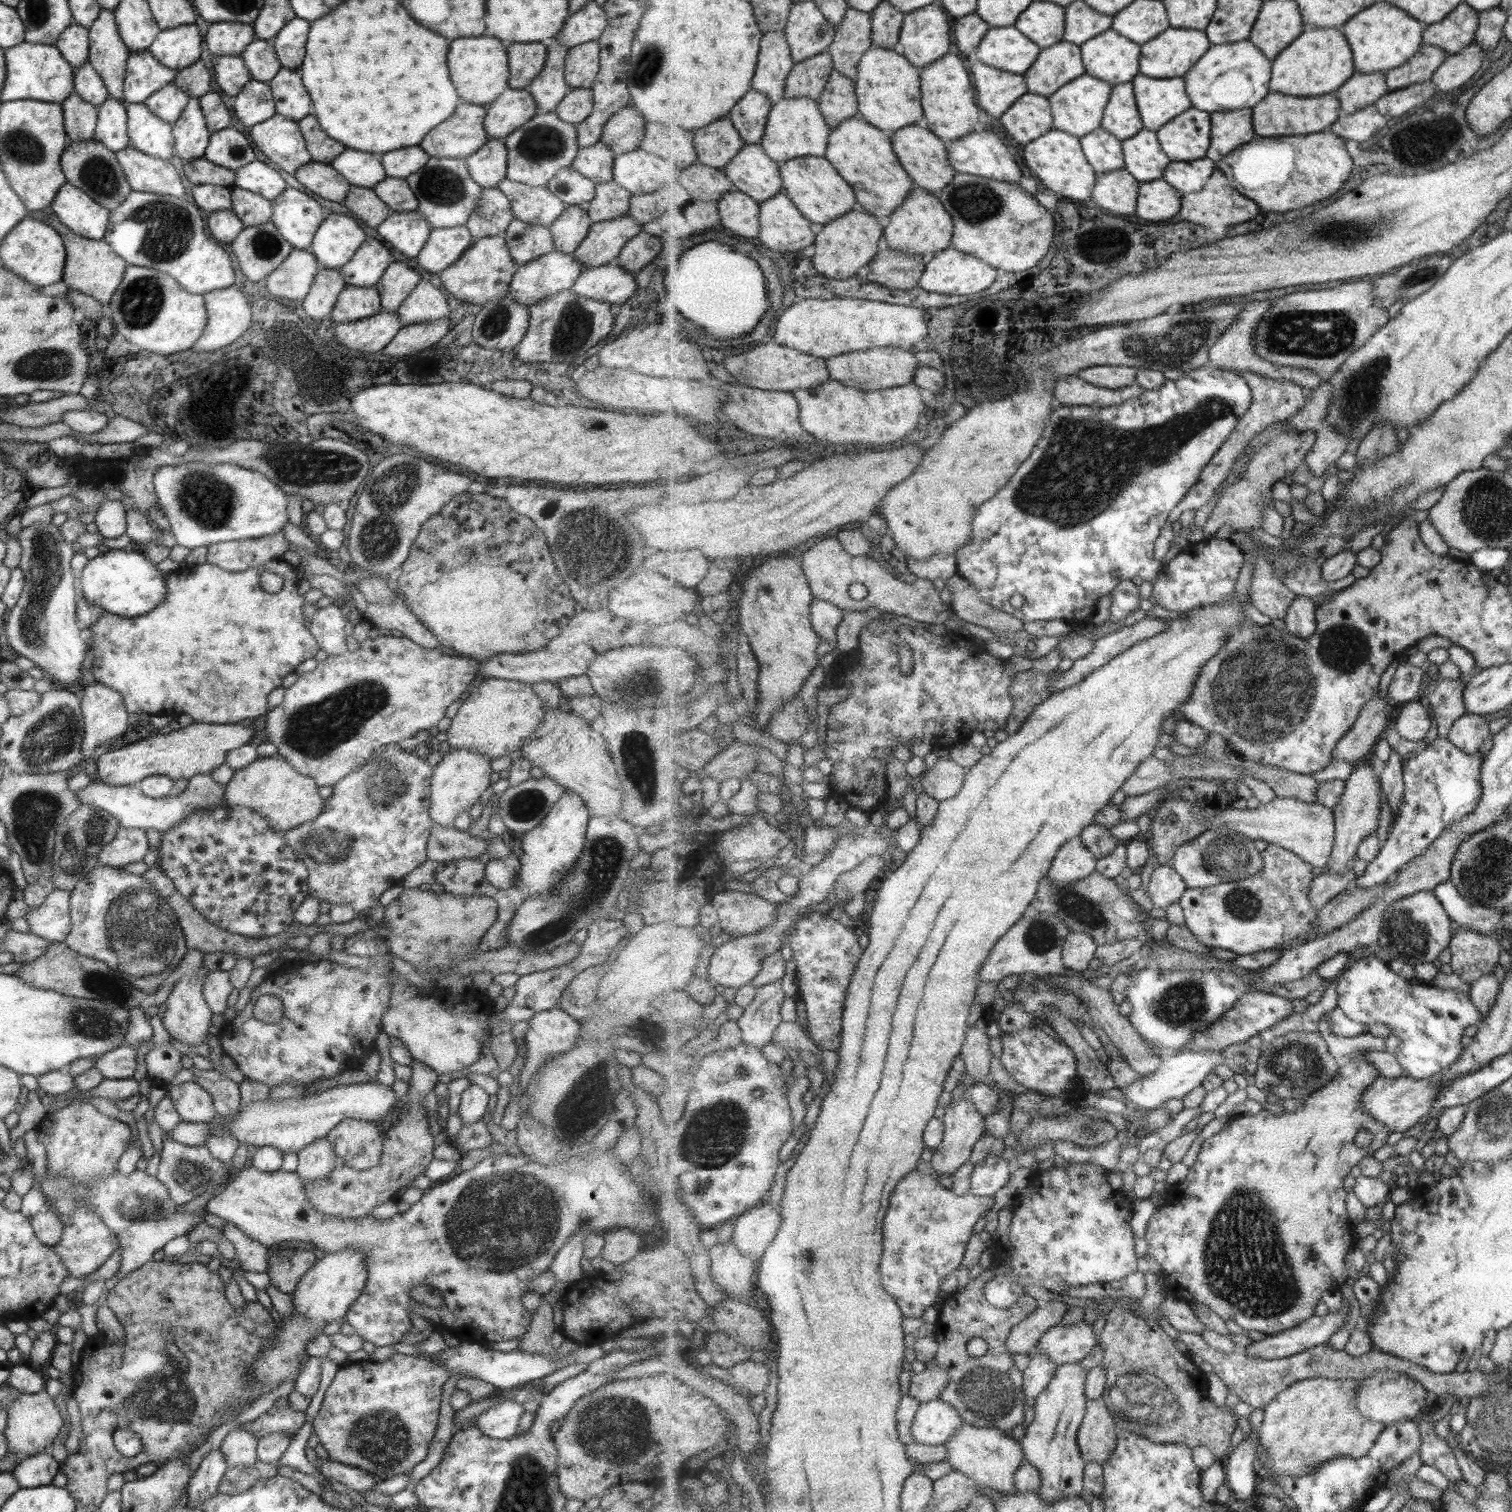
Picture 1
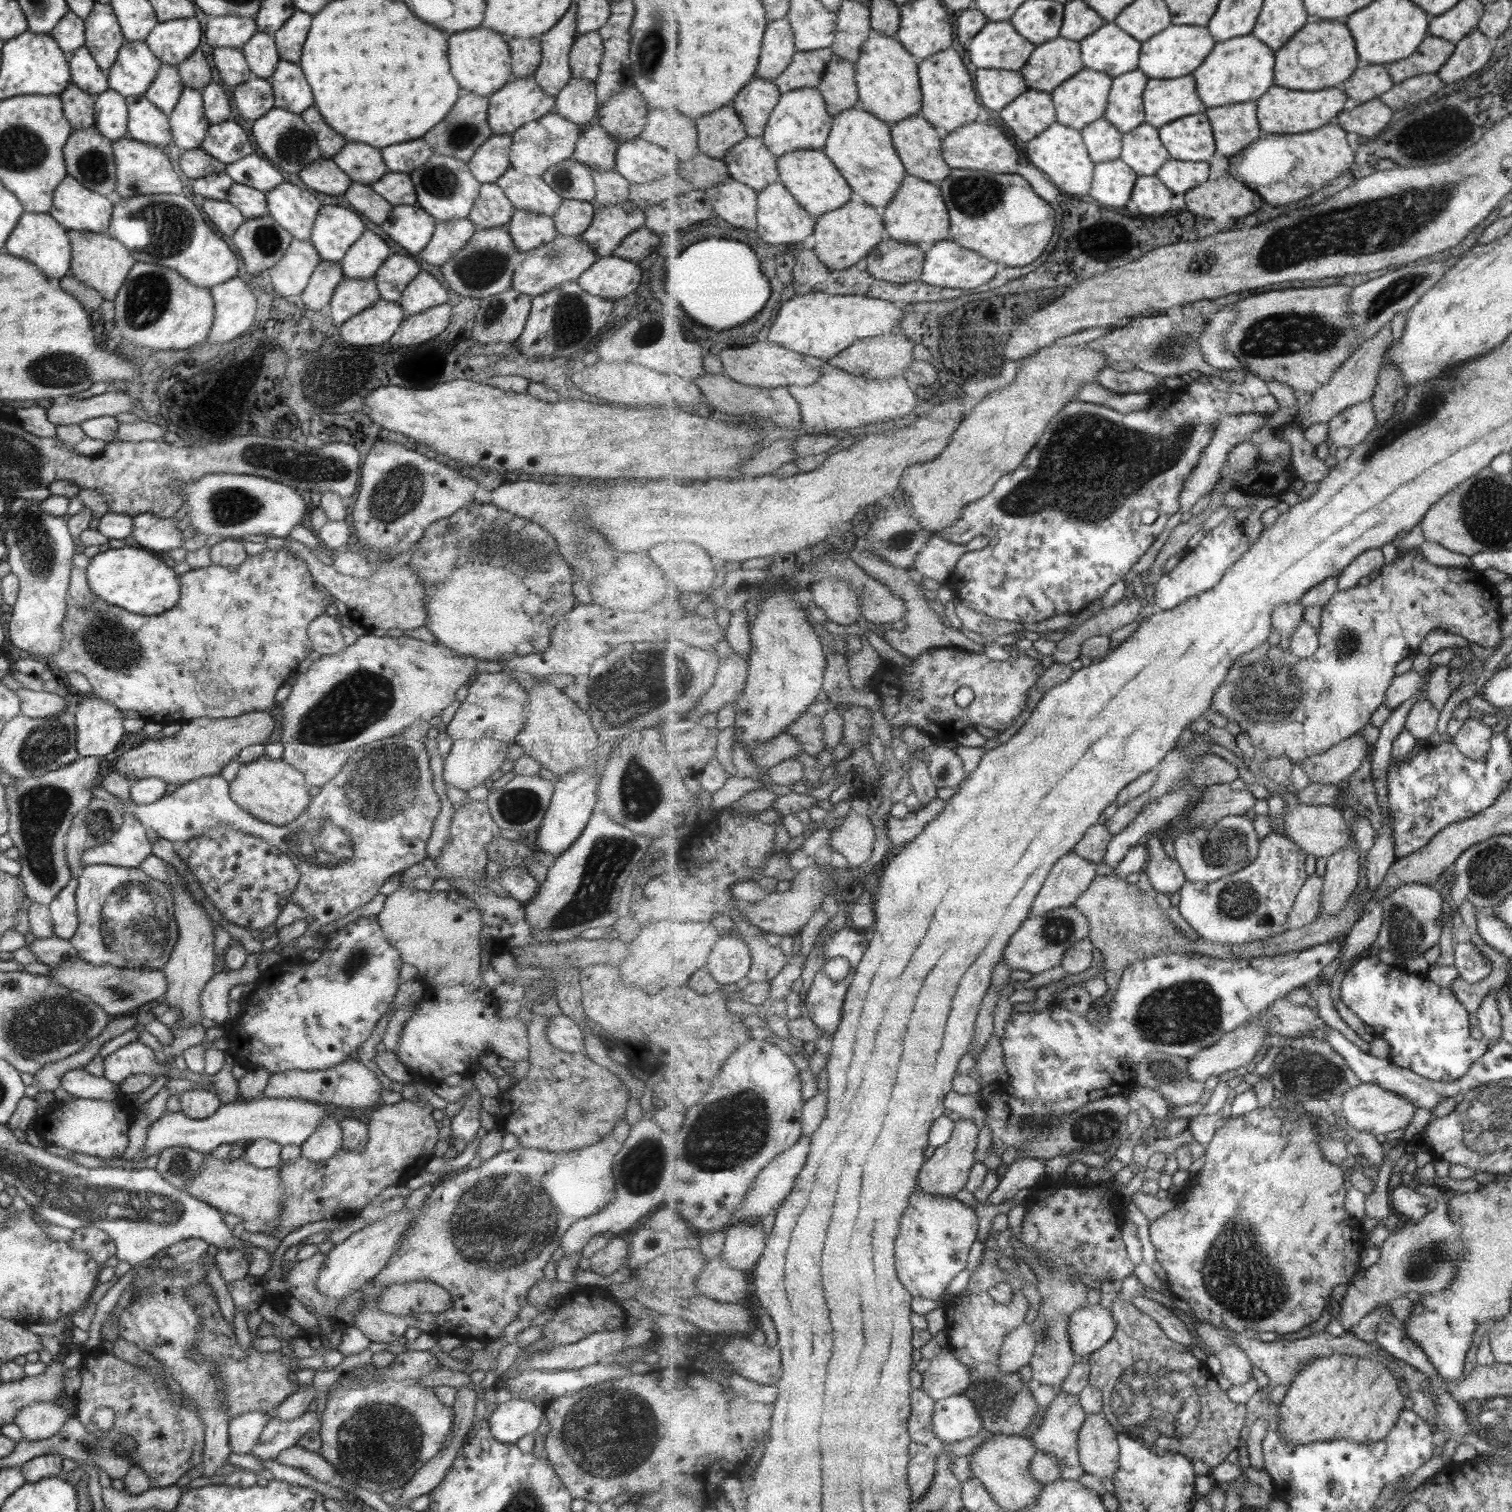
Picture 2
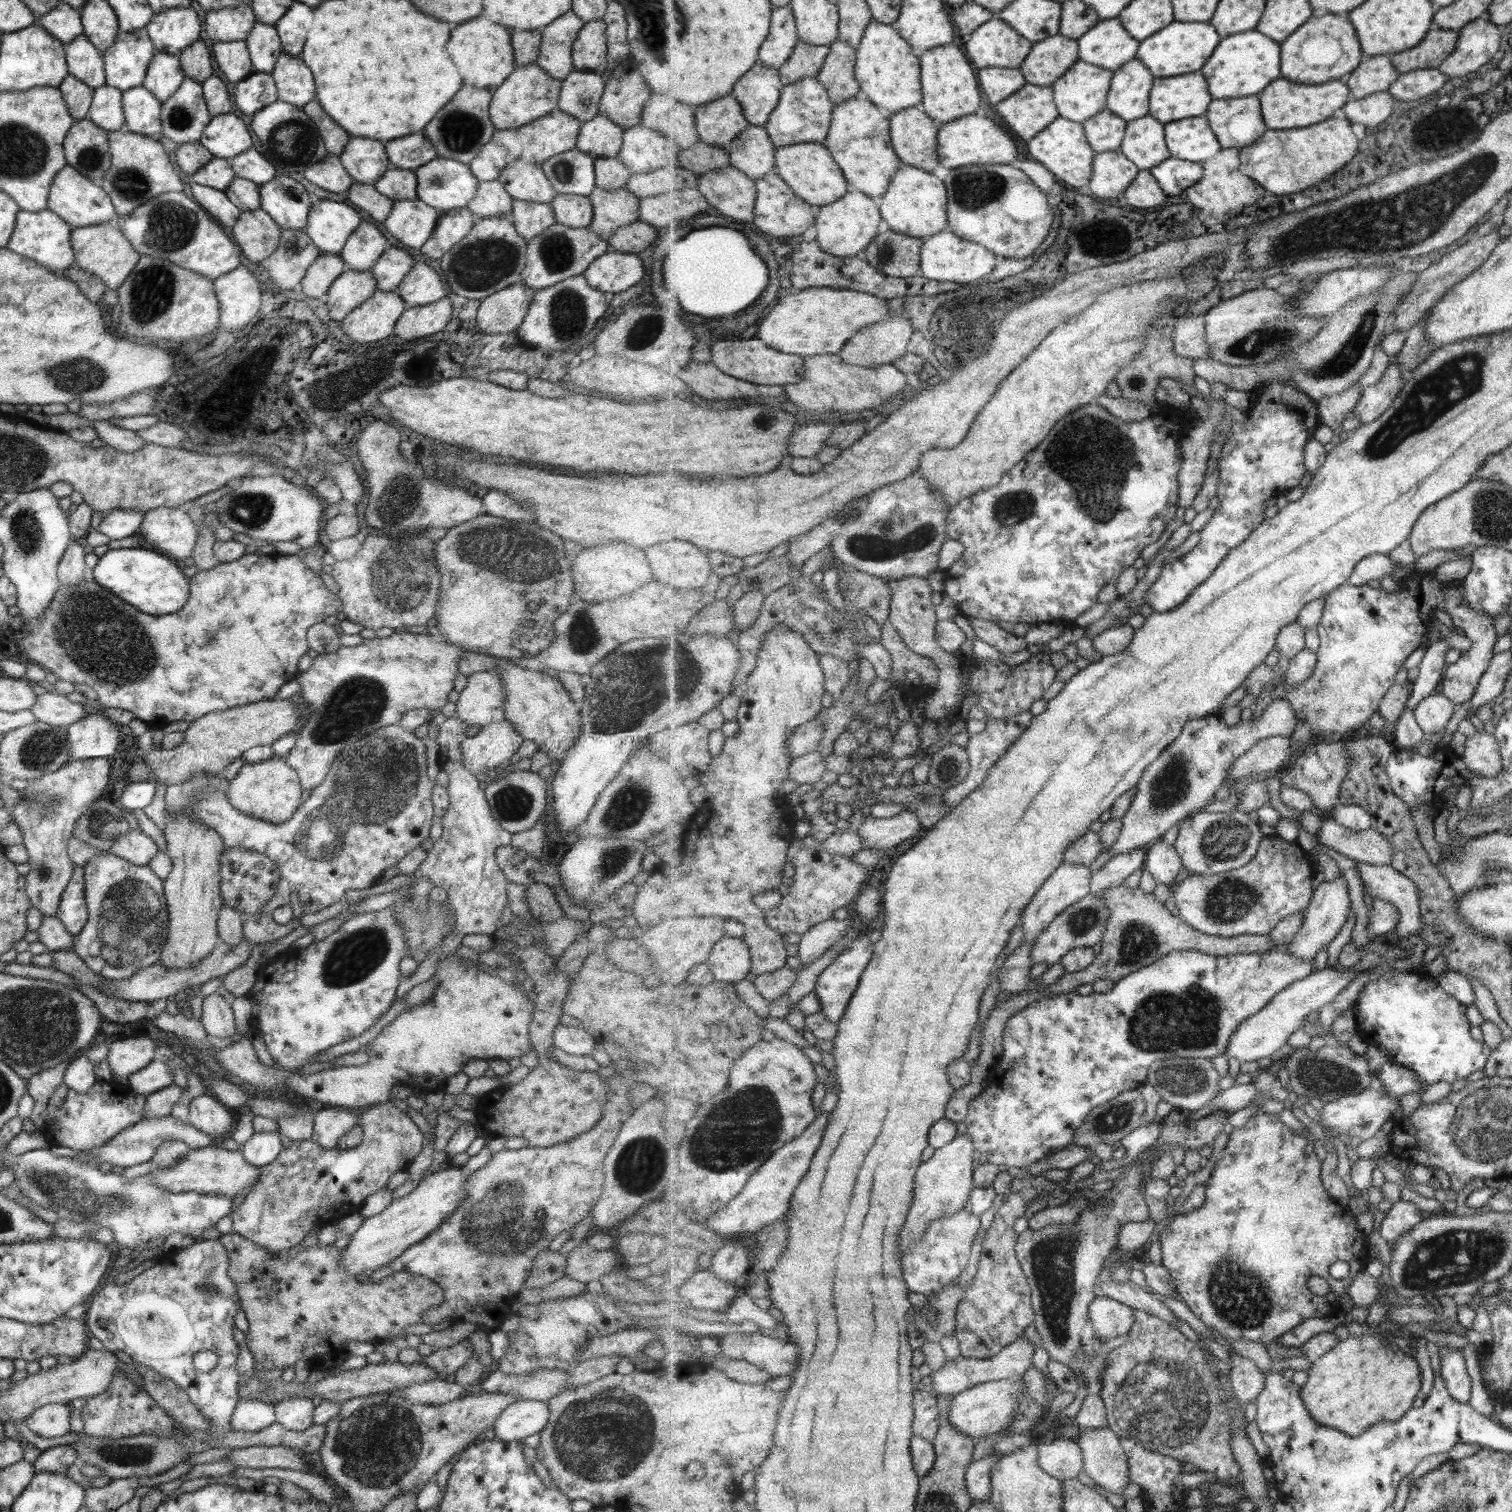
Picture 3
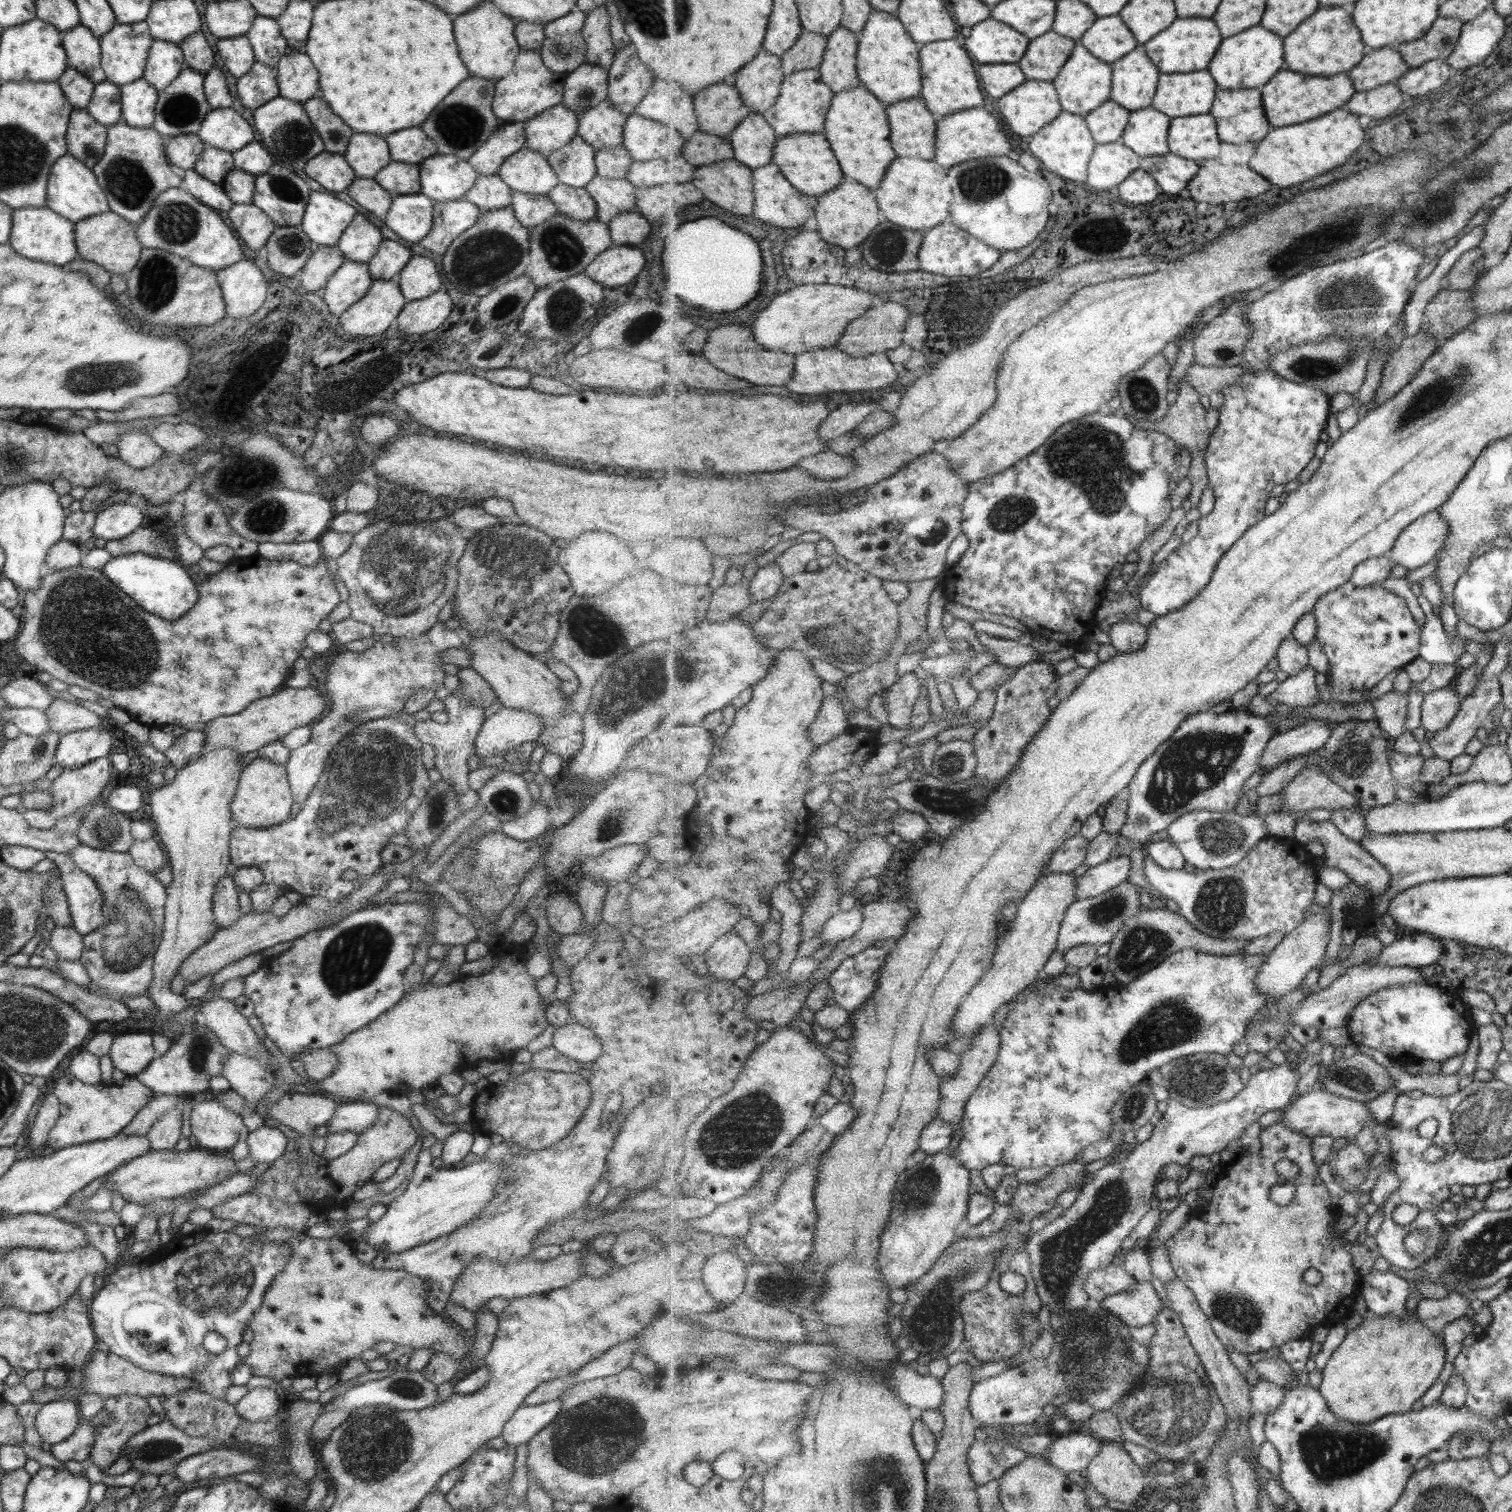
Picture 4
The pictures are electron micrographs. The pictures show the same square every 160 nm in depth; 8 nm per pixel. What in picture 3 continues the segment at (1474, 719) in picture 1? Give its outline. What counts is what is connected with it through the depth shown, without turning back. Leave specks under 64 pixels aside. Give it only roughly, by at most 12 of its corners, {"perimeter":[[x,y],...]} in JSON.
{"perimeter":[[1475,731],[1463,743],[1463,766],[1493,778],[1500,770],[1494,736]]}

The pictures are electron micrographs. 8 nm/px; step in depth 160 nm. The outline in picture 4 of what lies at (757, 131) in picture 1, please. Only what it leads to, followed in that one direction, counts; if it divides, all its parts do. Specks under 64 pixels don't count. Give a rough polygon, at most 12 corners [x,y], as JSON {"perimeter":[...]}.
{"perimeter":[[763,48],[733,76],[764,114],[780,98],[782,57]]}

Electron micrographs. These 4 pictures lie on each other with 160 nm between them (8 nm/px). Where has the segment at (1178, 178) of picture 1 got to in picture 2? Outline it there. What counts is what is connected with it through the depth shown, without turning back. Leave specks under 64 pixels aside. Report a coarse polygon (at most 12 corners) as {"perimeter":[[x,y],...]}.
{"perimeter":[[1172,158],[1157,176],[1174,194],[1208,182],[1210,164]]}

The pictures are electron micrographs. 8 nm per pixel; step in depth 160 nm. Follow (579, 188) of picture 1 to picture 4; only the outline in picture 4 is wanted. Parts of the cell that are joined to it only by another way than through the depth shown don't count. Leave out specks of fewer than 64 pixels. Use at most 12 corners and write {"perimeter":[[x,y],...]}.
{"perimeter":[[575,135],[546,161],[558,184],[584,188],[595,150]]}

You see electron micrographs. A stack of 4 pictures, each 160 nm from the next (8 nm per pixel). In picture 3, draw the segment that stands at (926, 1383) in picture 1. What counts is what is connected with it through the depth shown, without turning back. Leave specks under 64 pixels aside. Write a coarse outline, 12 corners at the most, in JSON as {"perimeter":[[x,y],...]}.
{"perimeter":[[1023,1336],[991,1358],[961,1354],[931,1372],[937,1398],[1023,1378],[1037,1348]]}

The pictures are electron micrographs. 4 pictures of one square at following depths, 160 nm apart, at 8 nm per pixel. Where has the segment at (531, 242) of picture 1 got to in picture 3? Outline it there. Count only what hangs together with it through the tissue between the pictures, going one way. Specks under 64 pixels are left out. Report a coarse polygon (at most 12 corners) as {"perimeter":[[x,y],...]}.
{"perimeter":[[512,200],[508,217],[526,241],[555,222],[549,204]]}

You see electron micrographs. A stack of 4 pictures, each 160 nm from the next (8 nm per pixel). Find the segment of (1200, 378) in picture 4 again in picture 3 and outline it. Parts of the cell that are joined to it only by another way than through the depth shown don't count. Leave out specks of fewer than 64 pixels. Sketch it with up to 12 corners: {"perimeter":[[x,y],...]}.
{"perimeter":[[1418,272],[1353,299],[1268,364],[1193,360],[1209,384],[1297,383],[1316,402],[1367,372]]}

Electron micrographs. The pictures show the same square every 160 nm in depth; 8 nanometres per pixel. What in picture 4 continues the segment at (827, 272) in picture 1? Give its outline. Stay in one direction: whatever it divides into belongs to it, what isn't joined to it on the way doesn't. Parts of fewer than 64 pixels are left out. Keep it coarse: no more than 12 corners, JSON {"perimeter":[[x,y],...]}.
{"perimeter":[[845,178],[817,198],[823,240],[861,246],[880,226],[874,190]]}

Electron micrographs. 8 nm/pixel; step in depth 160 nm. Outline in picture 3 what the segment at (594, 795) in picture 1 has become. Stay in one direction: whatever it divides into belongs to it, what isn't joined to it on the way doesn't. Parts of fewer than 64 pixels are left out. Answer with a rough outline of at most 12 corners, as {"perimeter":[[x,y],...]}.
{"perimeter":[[496,660],[505,720],[556,768],[581,735],[557,678]]}

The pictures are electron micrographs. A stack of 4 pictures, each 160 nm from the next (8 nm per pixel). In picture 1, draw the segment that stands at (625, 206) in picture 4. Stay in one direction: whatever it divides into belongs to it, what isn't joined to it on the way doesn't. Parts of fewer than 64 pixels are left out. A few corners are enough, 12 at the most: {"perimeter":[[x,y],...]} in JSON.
{"perimeter":[[628,214],[592,224],[572,257],[615,263],[641,225]]}

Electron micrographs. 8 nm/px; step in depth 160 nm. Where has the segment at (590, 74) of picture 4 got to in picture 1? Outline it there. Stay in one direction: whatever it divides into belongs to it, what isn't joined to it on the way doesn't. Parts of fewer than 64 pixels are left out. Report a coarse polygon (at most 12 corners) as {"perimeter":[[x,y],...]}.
{"perimeter":[[571,89],[554,108],[575,125],[592,111],[590,89]]}

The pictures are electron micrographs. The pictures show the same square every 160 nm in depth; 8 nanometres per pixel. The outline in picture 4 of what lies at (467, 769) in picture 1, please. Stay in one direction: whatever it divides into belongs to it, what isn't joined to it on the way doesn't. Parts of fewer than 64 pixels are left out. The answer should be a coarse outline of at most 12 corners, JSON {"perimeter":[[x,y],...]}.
{"perimeter":[[500,707],[474,739],[478,758],[538,739],[540,722],[520,708]]}

